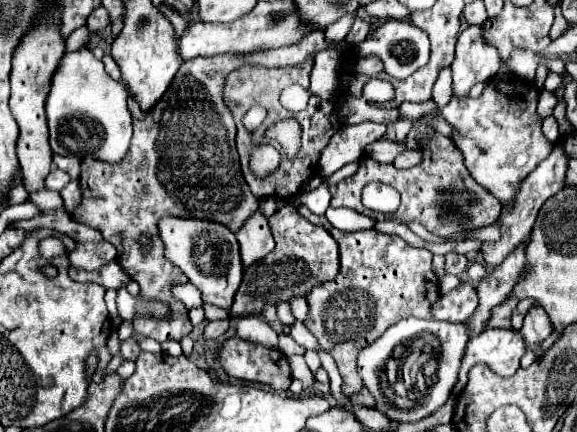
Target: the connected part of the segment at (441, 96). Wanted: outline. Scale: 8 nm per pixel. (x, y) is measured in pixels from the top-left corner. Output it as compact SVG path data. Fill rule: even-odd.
M445 68L433 86L433 102L437 104L437 108L443 108L449 102L451 98L449 90L451 90L451 70Z

